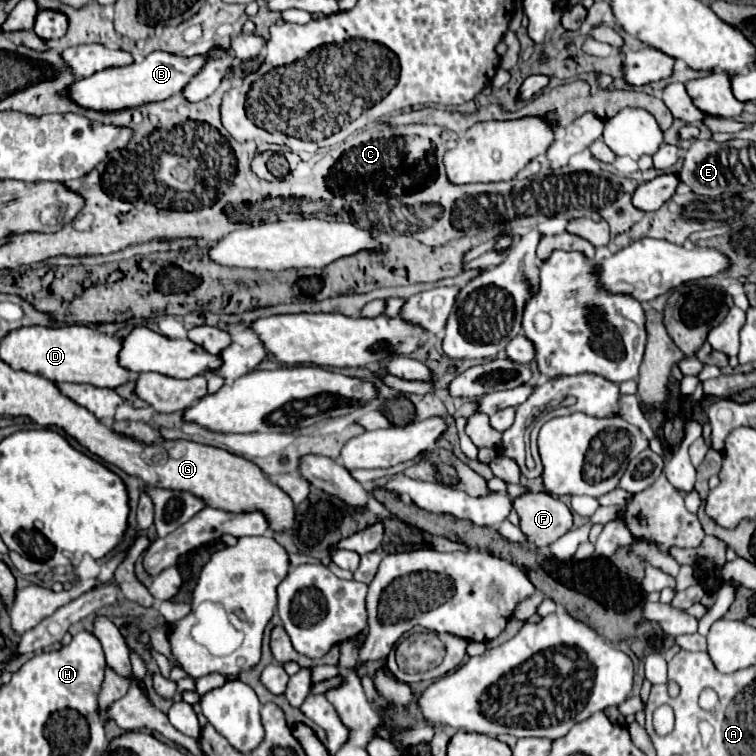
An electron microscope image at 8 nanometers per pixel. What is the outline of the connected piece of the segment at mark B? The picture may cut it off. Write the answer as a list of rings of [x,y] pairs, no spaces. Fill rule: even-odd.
[[[152,52],[144,58],[140,64],[130,64],[122,68],[106,68],[102,72],[96,72],[88,78],[80,78],[68,86],[68,98],[86,110],[96,112],[122,112],[128,108],[140,108],[148,102],[160,102],[170,98],[172,94],[178,94],[190,78],[204,66],[204,56],[194,58],[180,58],[168,52]]]

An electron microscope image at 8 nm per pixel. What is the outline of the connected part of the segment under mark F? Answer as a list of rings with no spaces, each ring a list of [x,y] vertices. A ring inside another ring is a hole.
[[[530,492],[516,498],[514,508],[520,516],[522,532],[530,538],[530,542],[534,542],[536,548],[548,546],[572,528],[570,508],[550,494]]]

